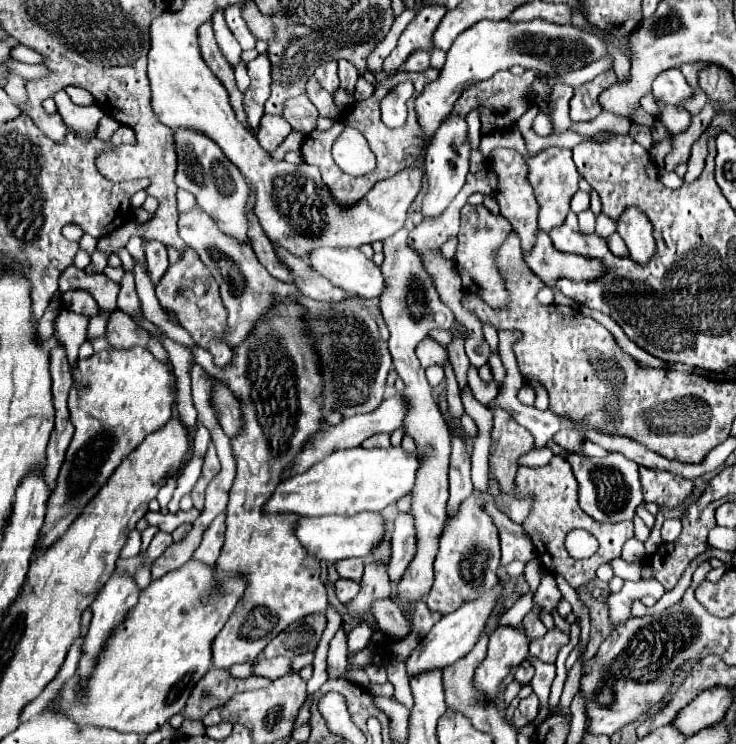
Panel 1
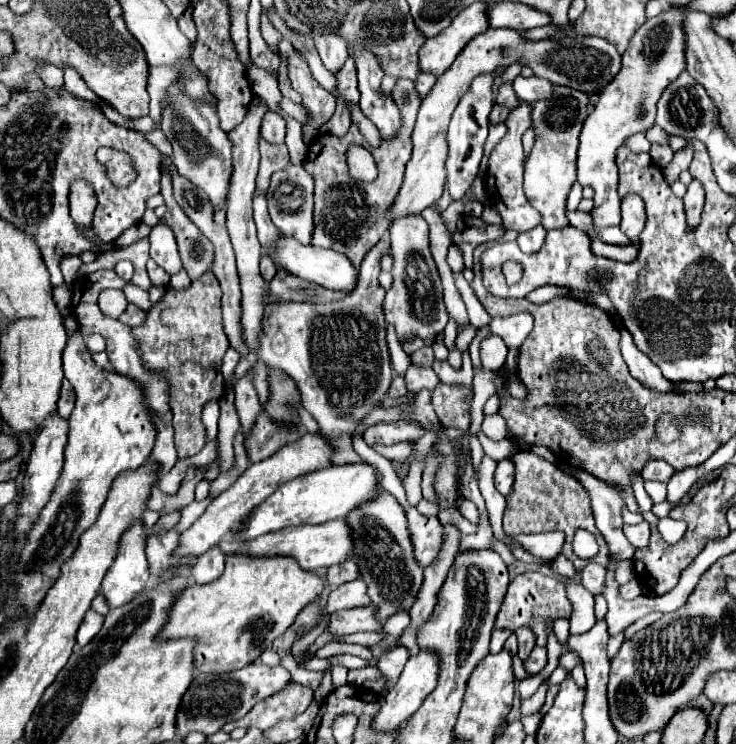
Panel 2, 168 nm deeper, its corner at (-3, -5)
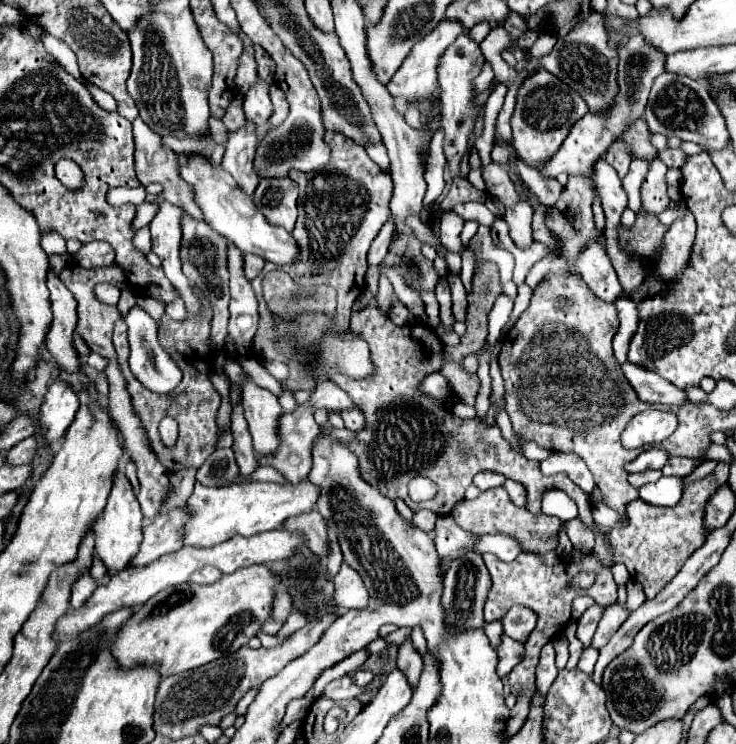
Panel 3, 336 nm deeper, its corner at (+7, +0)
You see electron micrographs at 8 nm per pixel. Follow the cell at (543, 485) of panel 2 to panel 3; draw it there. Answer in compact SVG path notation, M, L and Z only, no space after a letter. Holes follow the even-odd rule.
M483 261L473 275L473 289L467 293L467 331L455 347L445 345L429 325L425 327L421 323L413 323L397 327L379 309L377 299L371 301L371 307L355 311L353 333L369 343L375 369L367 379L351 379L339 371L331 373L331 381L347 391L351 401L365 415L363 431L355 433L351 441L343 441L343 445L357 455L363 481L377 487L385 497L393 501L403 499L411 507L411 511L429 509L437 515L449 515L453 507L464 499L473 477L478 472L487 470L503 473L505 477L523 483L527 489L527 509L533 513L541 513L541 497L547 489L565 491L579 505L579 517L587 525L593 525L589 495L573 485L573 481L565 473L545 477L539 471L537 461L529 461L527 457L517 455L513 453L513 449L509 449L509 443L501 437L501 431L497 427L487 427L477 417L461 419L447 411L447 407L439 399L429 397L421 391L421 381L425 375L439 371L445 361L463 361L467 355L477 353L485 345L487 315L493 307L493 301L501 293L503 289L497 265ZM485 281L489 281L491 291L481 297ZM417 475L427 475L439 485L439 495L433 501L413 503L409 499L407 483Z

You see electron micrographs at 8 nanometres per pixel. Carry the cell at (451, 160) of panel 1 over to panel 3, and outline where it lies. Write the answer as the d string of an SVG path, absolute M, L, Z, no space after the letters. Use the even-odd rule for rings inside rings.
M465 29L441 55L437 65L437 77L439 77L439 97L441 97L441 113L443 113L443 131L445 131L445 153L449 157L449 169L453 175L459 175L459 161L463 153L467 151L467 141L475 125L475 117L481 109L473 105L473 87L471 79L475 79L481 73L481 67L485 63L485 57L479 49L479 43L469 37L469 31Z

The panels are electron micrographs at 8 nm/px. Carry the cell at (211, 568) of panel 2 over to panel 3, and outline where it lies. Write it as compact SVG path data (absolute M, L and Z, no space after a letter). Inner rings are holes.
M205 567L205 569L199 569L197 573L193 573L191 581L193 583L199 583L199 585L209 585L209 583L215 583L217 579L221 579L221 571L217 567Z

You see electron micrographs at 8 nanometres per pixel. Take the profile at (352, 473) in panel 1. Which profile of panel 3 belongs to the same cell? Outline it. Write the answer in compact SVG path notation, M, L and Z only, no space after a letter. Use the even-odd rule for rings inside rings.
M311 481L301 485L277 485L277 483L237 483L229 487L205 487L195 483L195 491L185 503L189 515L183 525L183 545L185 547L213 547L217 543L229 541L235 535L251 537L263 531L273 531L283 525L291 515L301 515L313 509L317 503L317 487Z

